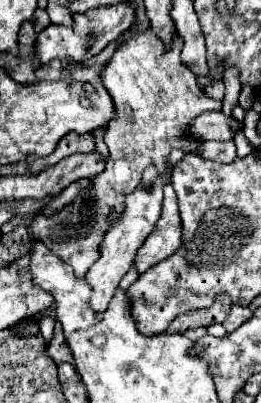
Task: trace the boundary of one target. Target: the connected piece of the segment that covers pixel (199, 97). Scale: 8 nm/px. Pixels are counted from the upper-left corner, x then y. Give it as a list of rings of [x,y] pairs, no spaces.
[[[151,30],[137,36],[125,32],[123,36],[127,40],[115,50],[101,74],[101,80],[117,108],[117,118],[107,124],[105,134],[105,144],[109,148],[107,166],[99,176],[93,178],[93,184],[85,194],[75,196],[73,202],[49,216],[41,212],[35,214],[33,222],[29,224],[31,236],[41,238],[41,242],[45,242],[53,254],[73,266],[77,278],[83,278],[99,258],[103,236],[123,214],[125,196],[141,186],[143,170],[147,166],[155,166],[159,174],[165,174],[171,168],[167,158],[173,148],[185,150],[187,154],[197,154],[201,144],[189,138],[193,118],[203,112],[221,110],[221,102],[207,98],[203,88],[197,86],[195,74],[183,66],[183,40],[179,36],[173,38],[169,50],[165,50],[165,44]]]

